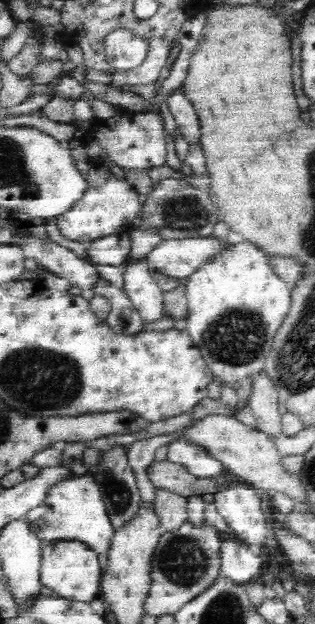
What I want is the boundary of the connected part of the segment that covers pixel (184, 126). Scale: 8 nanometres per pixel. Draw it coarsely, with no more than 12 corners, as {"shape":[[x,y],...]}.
{"shape":[[183,87],[166,99],[166,109],[186,141],[198,142],[197,111]]}

